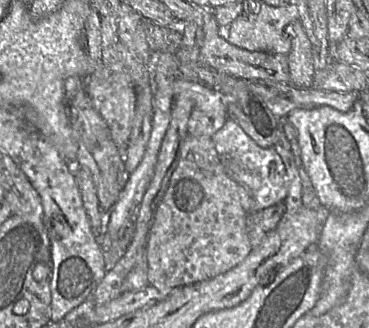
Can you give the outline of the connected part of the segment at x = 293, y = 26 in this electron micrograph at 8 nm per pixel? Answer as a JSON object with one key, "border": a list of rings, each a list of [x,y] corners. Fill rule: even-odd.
{"border":[[[298,21],[288,24],[284,32],[291,40],[291,50],[286,55],[290,73],[289,85],[297,89],[308,89],[316,74],[311,40]]]}

